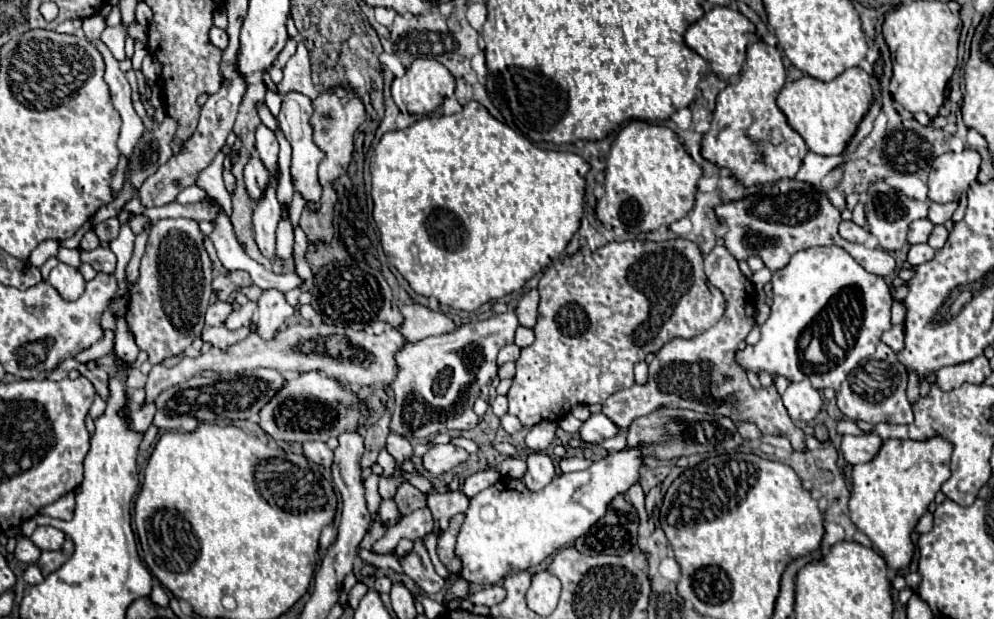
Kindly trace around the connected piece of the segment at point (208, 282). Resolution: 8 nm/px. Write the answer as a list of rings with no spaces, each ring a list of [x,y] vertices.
[[[160,219],[150,227],[146,253],[140,265],[140,277],[130,291],[126,323],[128,331],[134,335],[134,343],[140,351],[148,353],[148,361],[152,365],[184,353],[204,329],[204,313],[212,295],[212,261],[202,245],[202,237],[204,235],[194,219]]]

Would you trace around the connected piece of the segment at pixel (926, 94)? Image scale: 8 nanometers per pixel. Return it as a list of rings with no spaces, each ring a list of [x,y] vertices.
[[[914,1],[910,5],[900,5],[886,15],[882,35],[892,53],[892,71],[894,79],[898,81],[894,99],[906,111],[924,111],[930,119],[938,115],[944,103],[946,85],[957,65],[960,25],[960,17],[940,1]]]

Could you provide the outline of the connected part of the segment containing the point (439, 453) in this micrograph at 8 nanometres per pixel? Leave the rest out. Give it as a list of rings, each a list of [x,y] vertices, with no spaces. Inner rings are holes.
[[[436,445],[434,449],[430,449],[424,455],[424,467],[430,473],[440,475],[440,473],[452,471],[456,465],[468,461],[468,457],[470,457],[470,453],[466,453],[462,447],[456,447],[456,445]]]

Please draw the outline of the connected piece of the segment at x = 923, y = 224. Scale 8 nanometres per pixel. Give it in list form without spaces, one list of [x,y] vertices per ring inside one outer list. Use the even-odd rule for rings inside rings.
[[[918,219],[914,223],[910,223],[910,229],[908,229],[908,237],[906,241],[910,245],[916,245],[916,243],[926,243],[928,237],[930,237],[930,231],[932,231],[932,223],[928,219]]]

